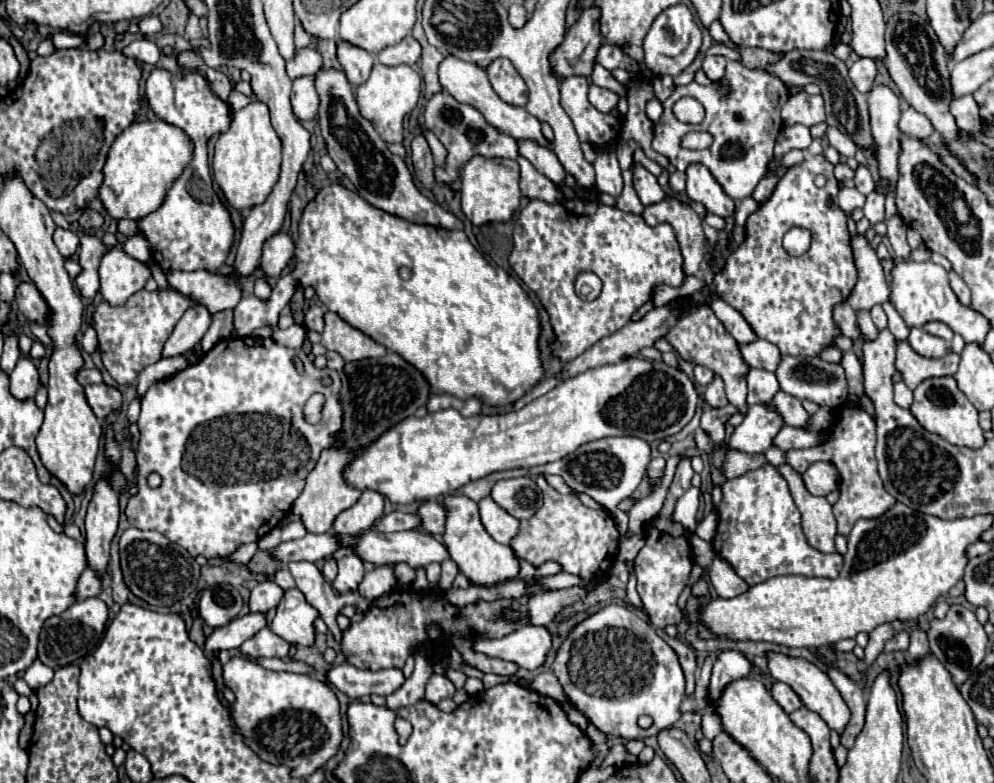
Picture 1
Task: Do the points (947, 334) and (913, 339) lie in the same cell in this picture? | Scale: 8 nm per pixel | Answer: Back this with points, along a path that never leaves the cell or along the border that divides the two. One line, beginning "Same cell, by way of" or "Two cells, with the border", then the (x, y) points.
Two cells, with the border (923, 328), (925, 331), (927, 331), (927, 333), (935, 335), (935, 337), (940, 337), (941, 339), (944, 339), (948, 346)

